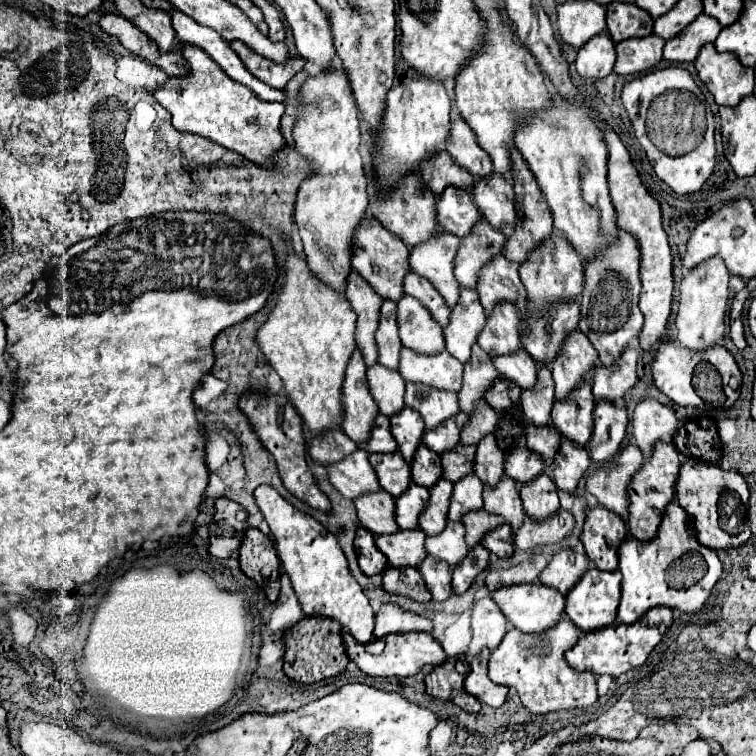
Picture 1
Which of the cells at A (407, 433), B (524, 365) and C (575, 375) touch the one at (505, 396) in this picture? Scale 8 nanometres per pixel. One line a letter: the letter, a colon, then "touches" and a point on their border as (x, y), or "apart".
A: apart
B: touches (512, 382)
C: apart

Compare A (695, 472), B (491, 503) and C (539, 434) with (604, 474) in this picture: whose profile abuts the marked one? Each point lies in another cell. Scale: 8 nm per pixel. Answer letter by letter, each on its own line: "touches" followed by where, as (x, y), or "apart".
A: apart
B: apart
C: apart

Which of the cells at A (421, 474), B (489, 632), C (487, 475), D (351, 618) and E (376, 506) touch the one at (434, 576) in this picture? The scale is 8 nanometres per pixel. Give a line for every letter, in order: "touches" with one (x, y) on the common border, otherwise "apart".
A: apart
B: apart
C: apart
D: apart
E: apart

